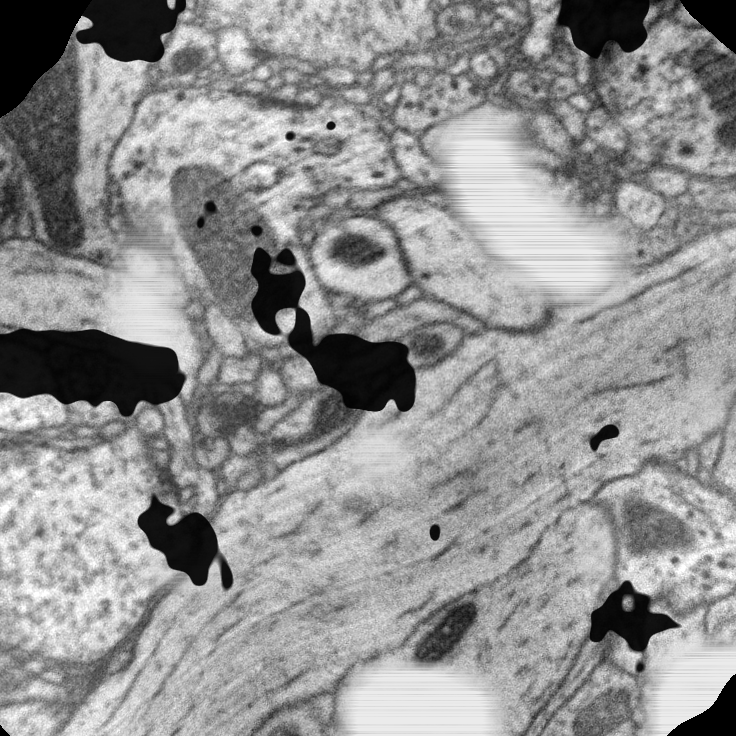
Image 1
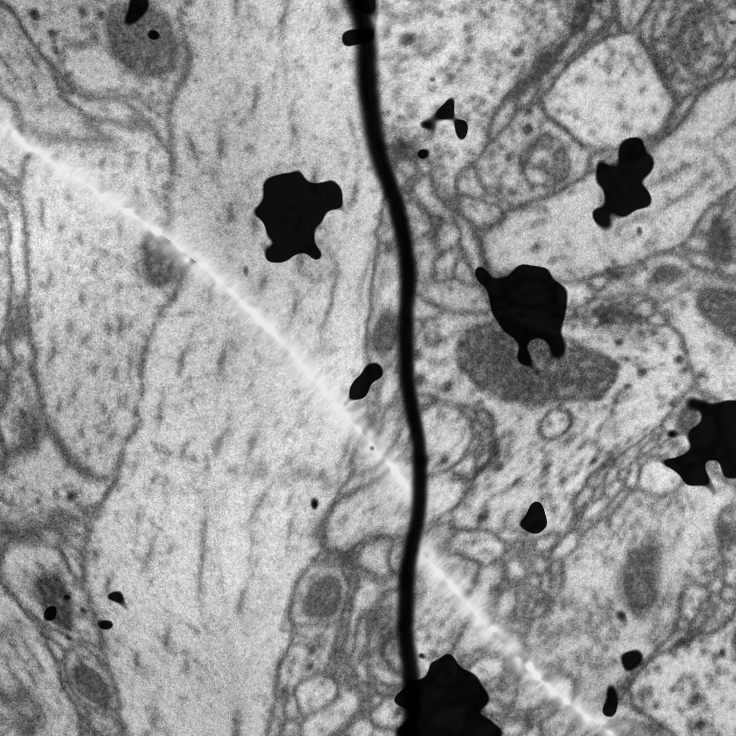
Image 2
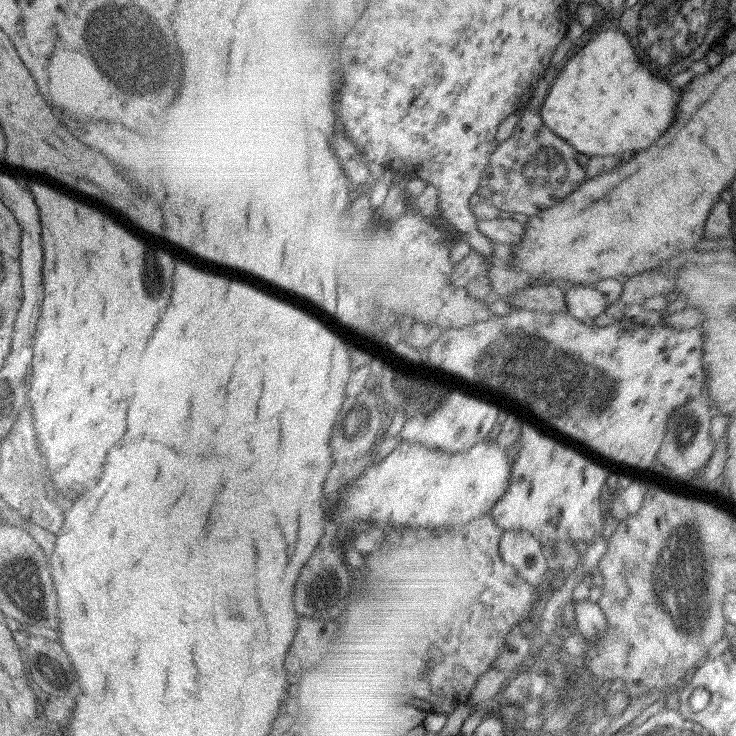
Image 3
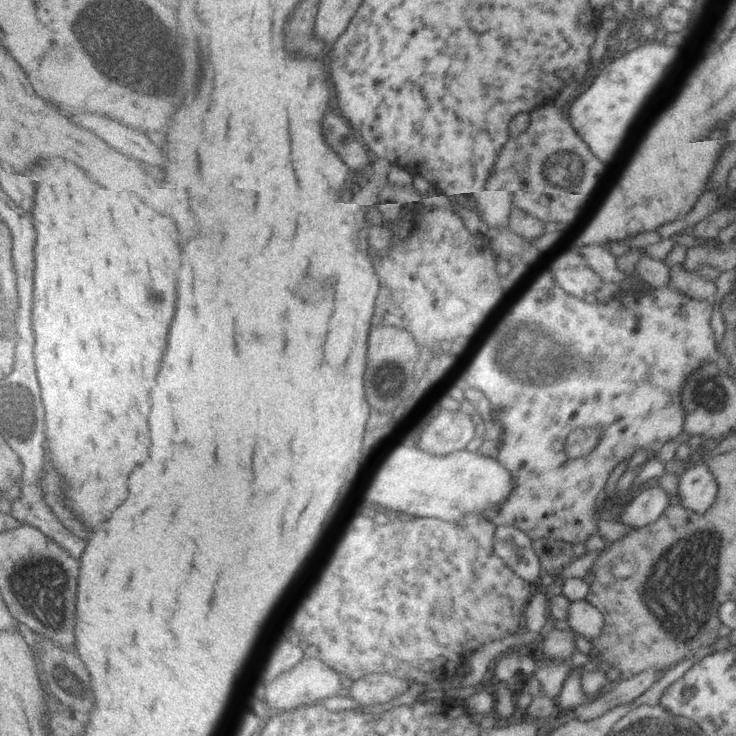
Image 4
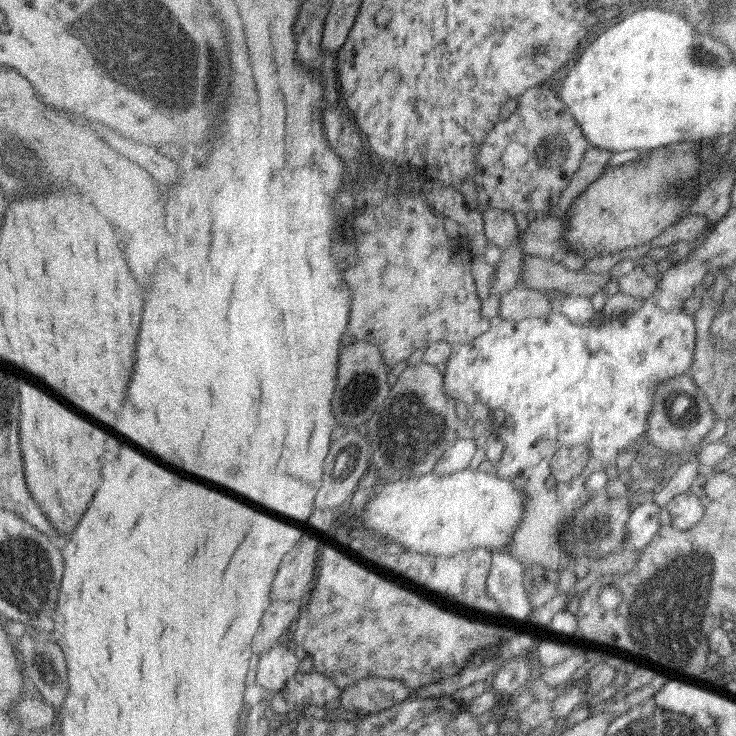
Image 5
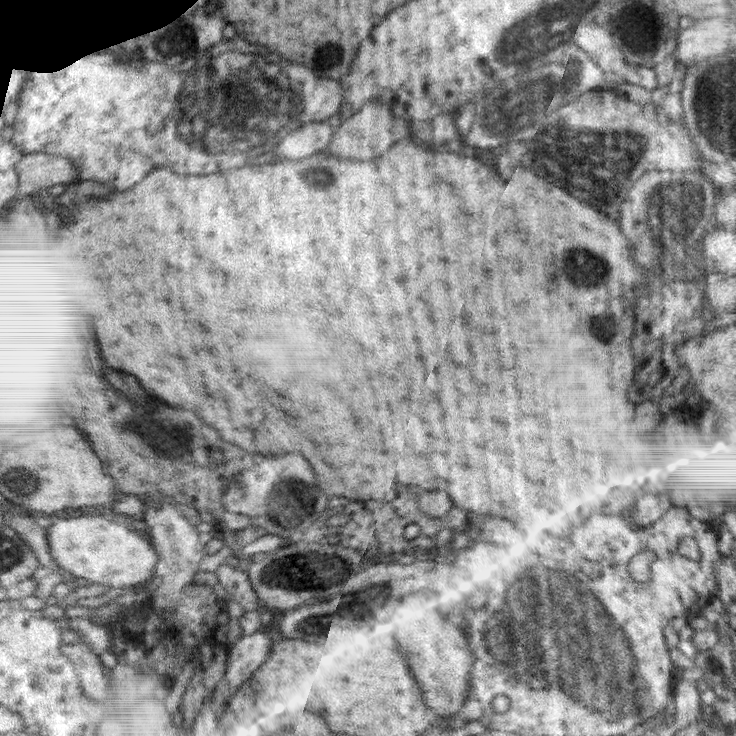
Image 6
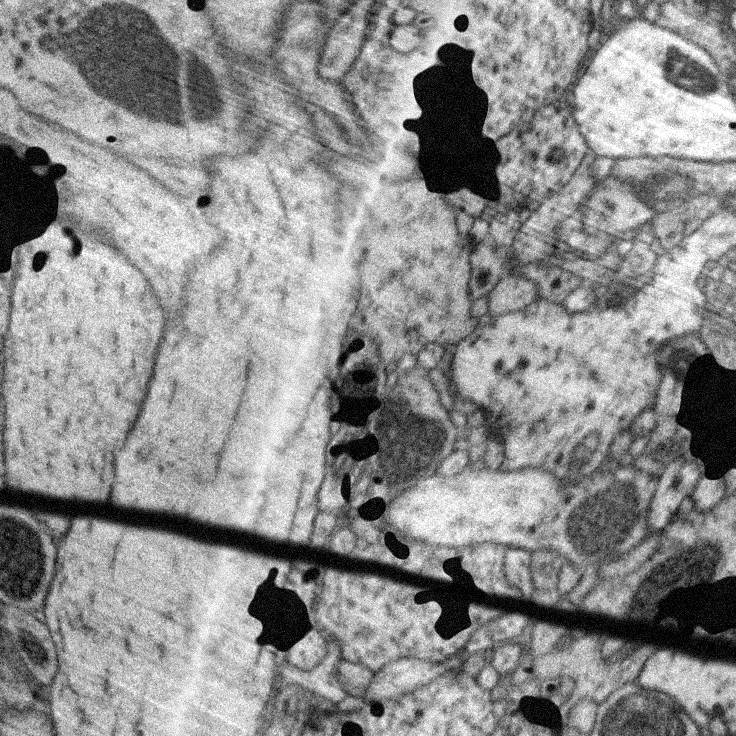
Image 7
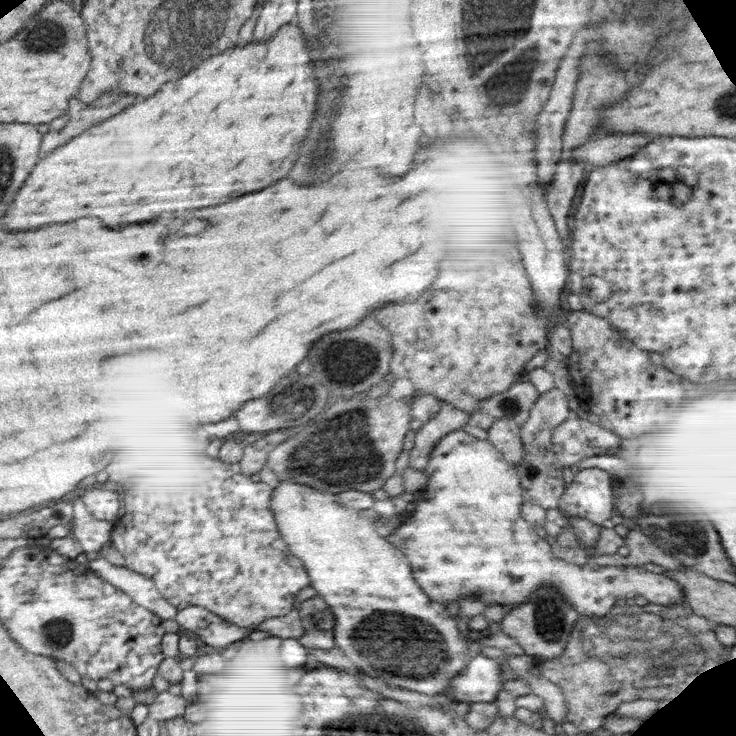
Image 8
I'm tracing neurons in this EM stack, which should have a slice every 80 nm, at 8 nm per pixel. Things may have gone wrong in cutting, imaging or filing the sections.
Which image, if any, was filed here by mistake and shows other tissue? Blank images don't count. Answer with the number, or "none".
6

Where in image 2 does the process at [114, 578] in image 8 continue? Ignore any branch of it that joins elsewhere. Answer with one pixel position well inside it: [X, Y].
[397, 712]

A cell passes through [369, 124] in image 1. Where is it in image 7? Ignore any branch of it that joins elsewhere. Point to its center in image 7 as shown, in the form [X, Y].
[553, 379]

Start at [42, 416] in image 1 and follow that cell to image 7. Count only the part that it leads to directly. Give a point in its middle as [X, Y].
[647, 94]

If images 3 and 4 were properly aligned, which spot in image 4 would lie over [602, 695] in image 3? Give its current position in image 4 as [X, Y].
[591, 682]

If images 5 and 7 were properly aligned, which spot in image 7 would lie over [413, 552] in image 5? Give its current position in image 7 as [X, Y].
[419, 545]

